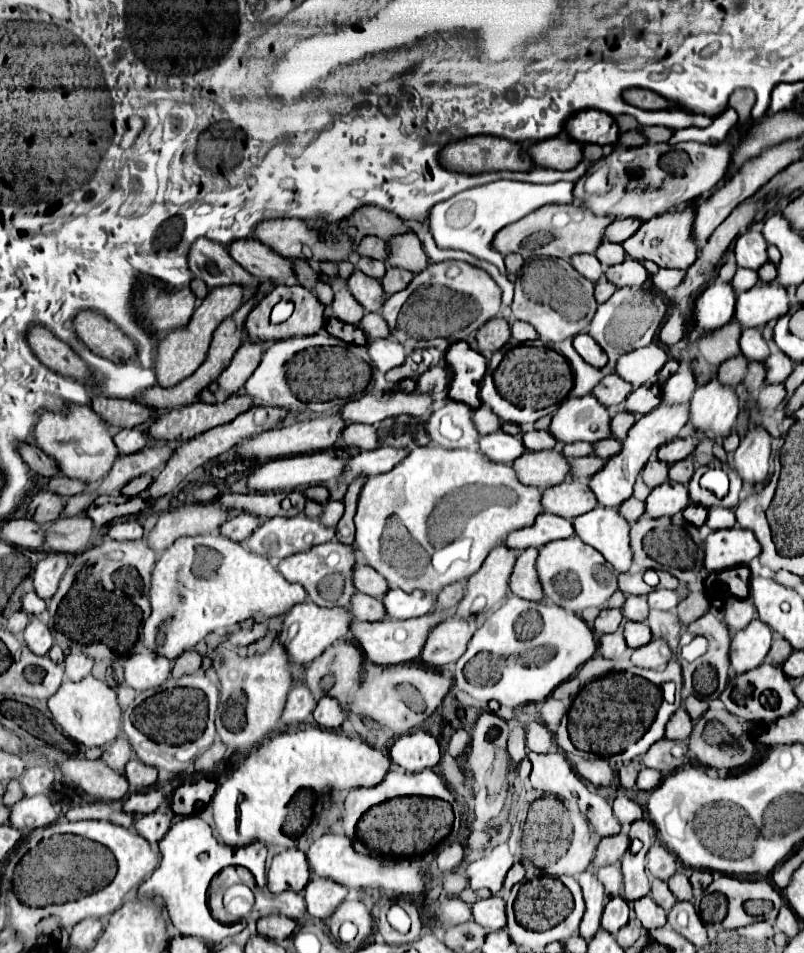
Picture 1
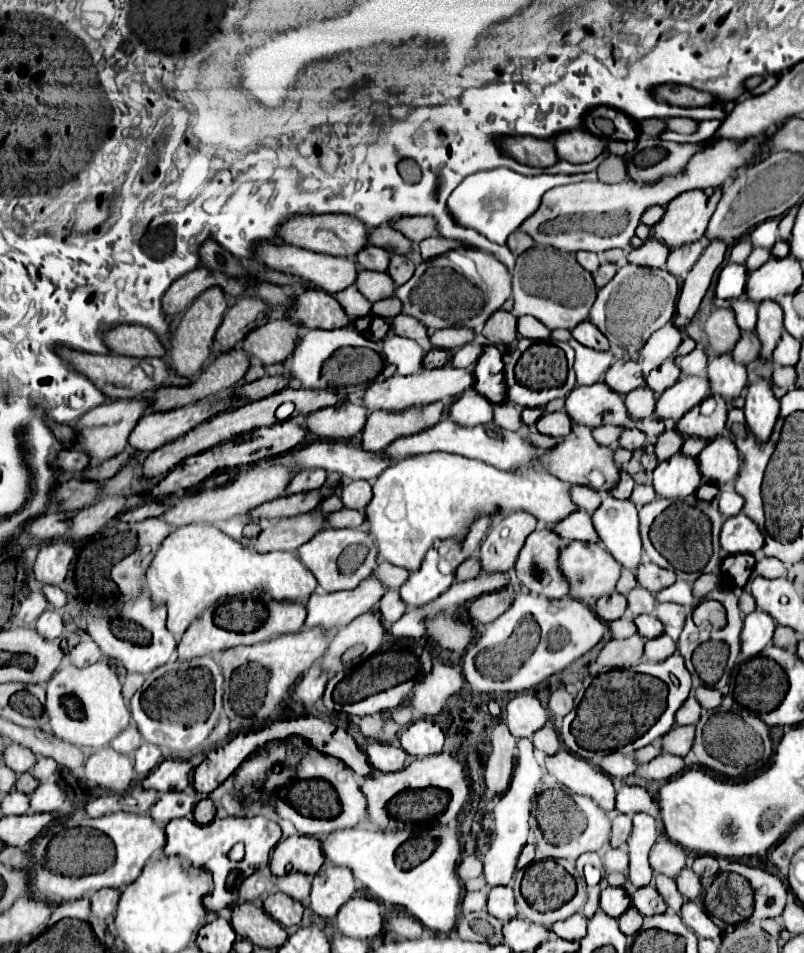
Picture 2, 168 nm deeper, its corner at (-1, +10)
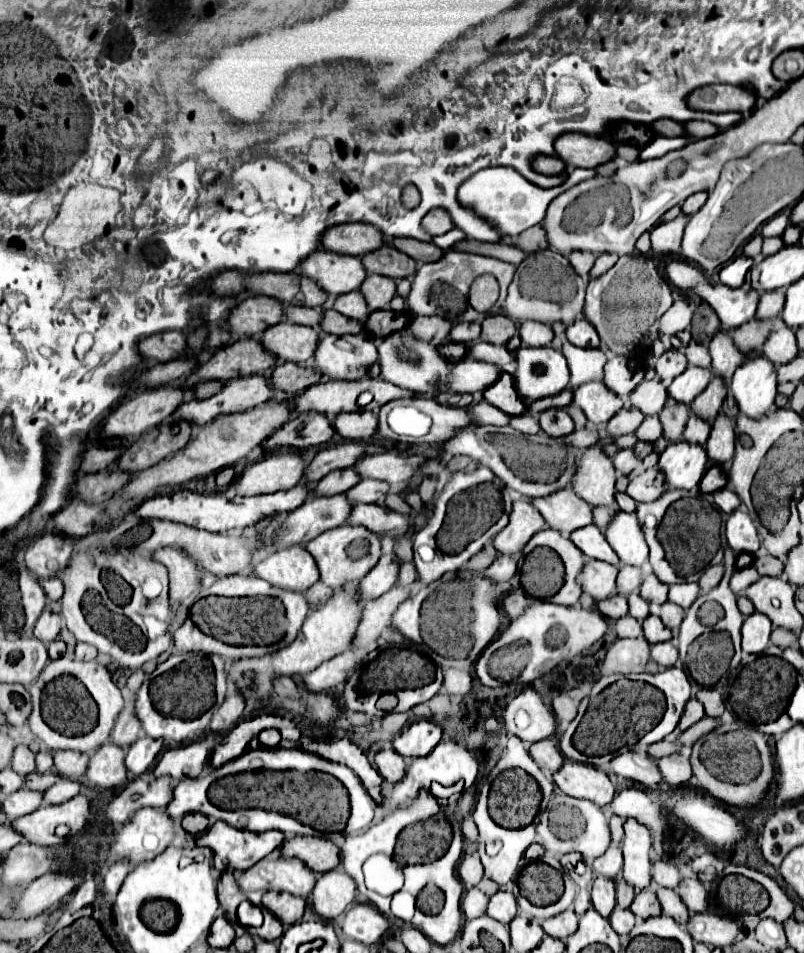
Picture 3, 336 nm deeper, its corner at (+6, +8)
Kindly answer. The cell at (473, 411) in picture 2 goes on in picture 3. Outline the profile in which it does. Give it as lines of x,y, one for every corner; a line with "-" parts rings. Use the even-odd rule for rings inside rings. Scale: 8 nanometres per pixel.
484,401
472,405
470,415
480,425
508,425
508,419
510,419
508,413
496,409
496,407
492,407
490,403
484,403

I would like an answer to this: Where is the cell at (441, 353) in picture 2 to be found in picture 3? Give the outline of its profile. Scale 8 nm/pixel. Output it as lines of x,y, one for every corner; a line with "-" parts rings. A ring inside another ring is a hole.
444,343
444,345
440,345
438,347
438,351
440,351
440,355
444,357
444,359
448,359
450,363
456,363
456,361
460,361
460,359
464,359
464,351
466,351
466,345
462,345
462,343

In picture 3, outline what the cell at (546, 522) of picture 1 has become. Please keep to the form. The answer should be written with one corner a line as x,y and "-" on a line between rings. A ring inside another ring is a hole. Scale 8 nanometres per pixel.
586,525
586,527
580,527
580,529
572,531
572,533
570,533
570,541
572,541
586,557
592,557
592,559
600,559
600,561
618,565
616,553
608,547
608,543
606,543
606,539
604,539
604,533
602,533
596,525

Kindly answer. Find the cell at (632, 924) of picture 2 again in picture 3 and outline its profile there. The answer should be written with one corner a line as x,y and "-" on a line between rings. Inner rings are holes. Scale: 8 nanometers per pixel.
616,907
610,915
610,925
618,935
628,935
634,927
634,915
630,909
620,909

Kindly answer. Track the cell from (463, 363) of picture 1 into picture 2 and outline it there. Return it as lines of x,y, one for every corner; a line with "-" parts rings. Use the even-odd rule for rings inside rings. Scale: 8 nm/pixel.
485,347
483,355
479,357
475,365
475,391
495,405
505,403
503,361
497,347

